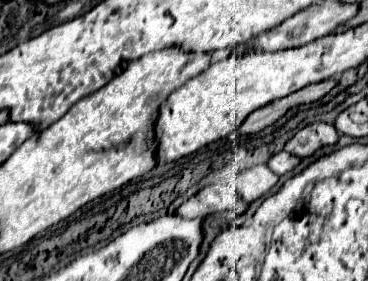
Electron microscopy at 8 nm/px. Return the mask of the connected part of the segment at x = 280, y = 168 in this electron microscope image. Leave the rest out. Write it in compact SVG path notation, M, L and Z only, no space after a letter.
M279 152L279 154L271 156L271 160L267 162L267 166L269 166L273 172L277 172L277 174L283 176L283 174L289 174L299 162L301 162L301 158L293 156L293 154L289 154L289 152Z

